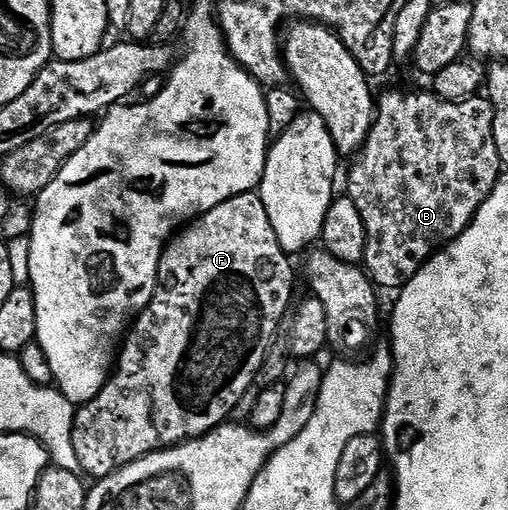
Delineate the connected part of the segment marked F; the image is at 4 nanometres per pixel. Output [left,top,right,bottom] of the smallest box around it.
[72,191,296,481]

